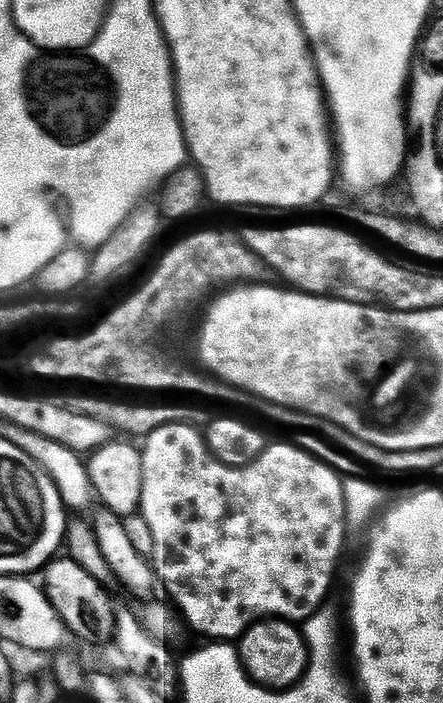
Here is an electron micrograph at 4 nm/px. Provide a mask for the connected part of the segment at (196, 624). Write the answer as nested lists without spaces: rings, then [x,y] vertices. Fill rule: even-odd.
[[[167,424],[151,432],[143,441],[142,453],[142,494],[138,512],[146,518],[150,531],[154,534],[154,550],[150,563],[156,570],[157,581],[172,595],[171,603],[183,619],[184,616],[188,619],[188,624],[194,631],[201,632],[202,635],[208,636],[204,638],[211,638],[216,642],[232,642],[243,636],[247,628],[261,620],[279,618],[289,622],[307,622],[314,613],[320,611],[327,601],[324,599],[332,586],[336,563],[339,562],[340,551],[344,548],[344,531],[349,531],[350,528],[344,501],[344,480],[330,465],[315,460],[310,453],[303,452],[292,444],[269,443],[264,453],[253,464],[244,468],[232,468],[213,456],[201,429],[181,424]]]

